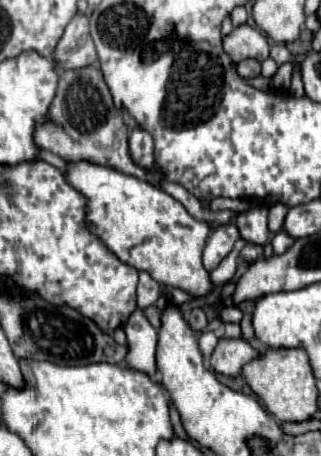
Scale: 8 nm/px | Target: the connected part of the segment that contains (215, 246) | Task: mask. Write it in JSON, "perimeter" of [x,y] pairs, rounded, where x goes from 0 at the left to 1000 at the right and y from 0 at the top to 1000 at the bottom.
{"perimeter":[[[729,491],[679,496],[679,500],[654,513],[654,522],[648,522],[648,531],[642,531],[636,561],[629,561],[636,588],[642,588],[642,592],[667,592],[667,588],[685,579],[685,570],[723,548],[723,539],[729,539],[729,531],[735,531],[741,522],[748,522],[748,513],[741,513],[741,500],[735,500]]]}

